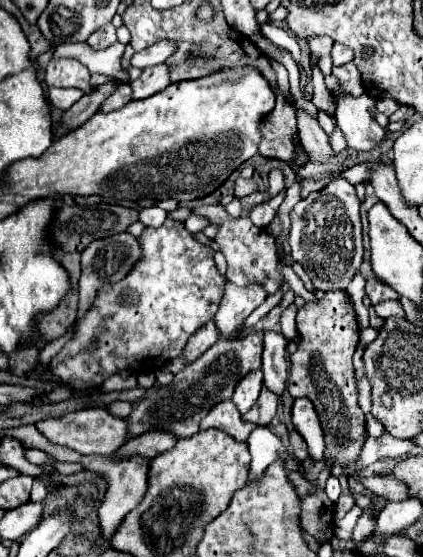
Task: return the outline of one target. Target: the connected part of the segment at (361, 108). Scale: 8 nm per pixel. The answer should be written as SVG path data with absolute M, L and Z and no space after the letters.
M332 75L326 79L328 91L334 95L336 101L336 125L340 127L348 149L354 151L372 151L382 145L386 137L386 129L380 127L370 111L376 111L376 103L370 95L362 97L340 97L338 83Z

